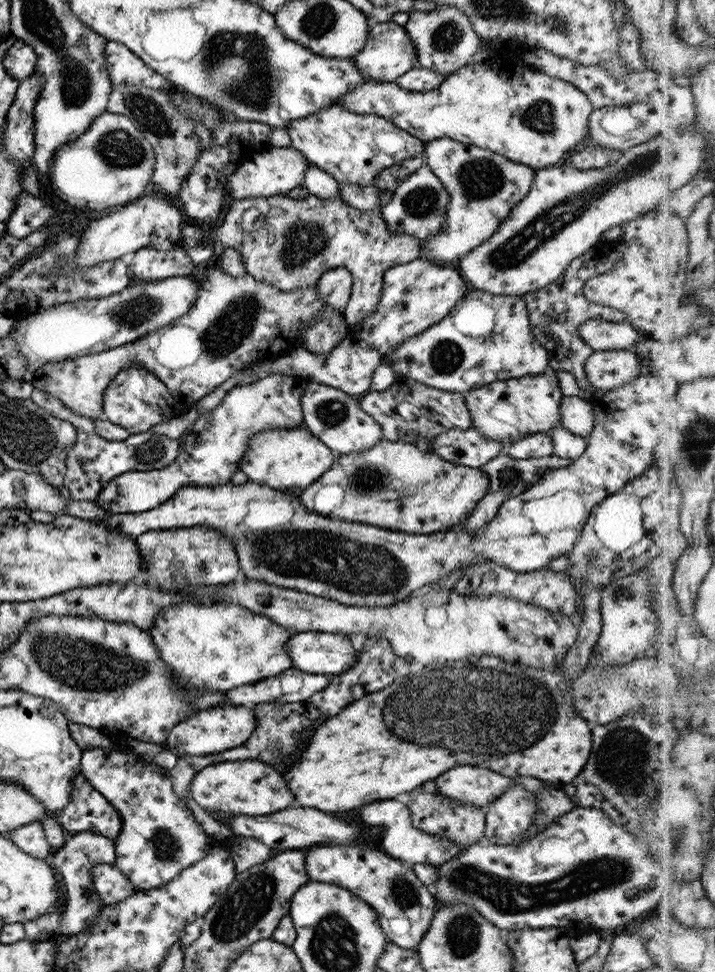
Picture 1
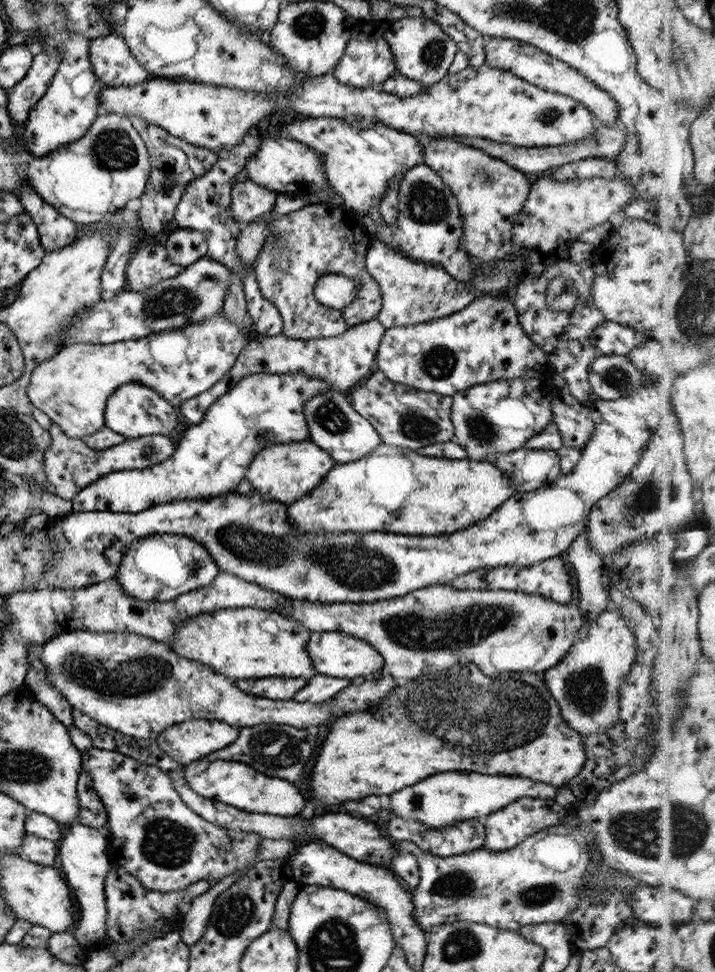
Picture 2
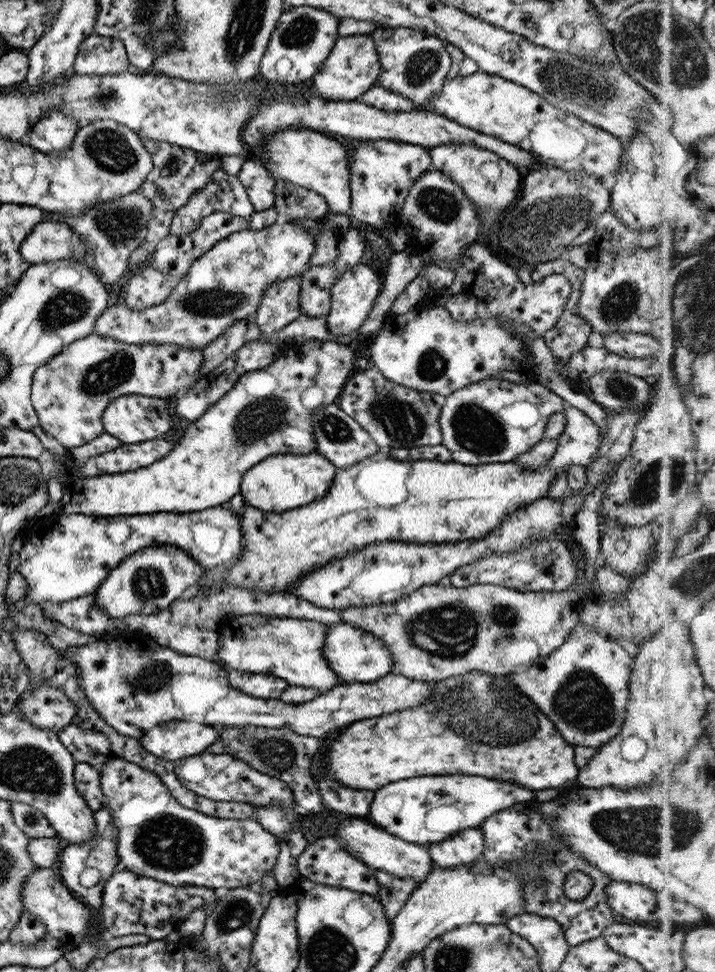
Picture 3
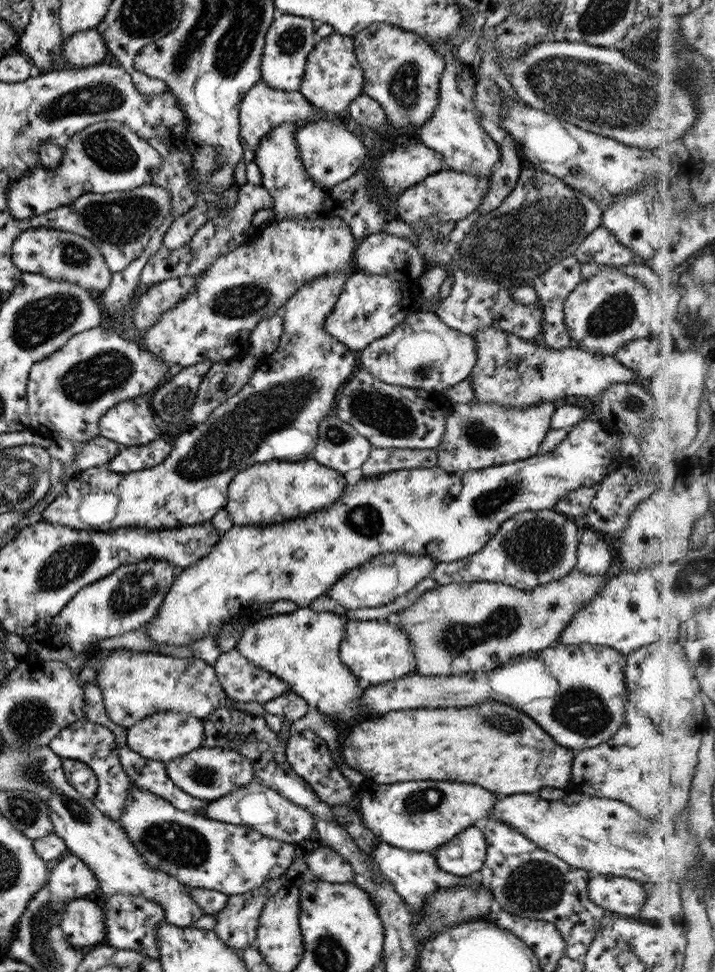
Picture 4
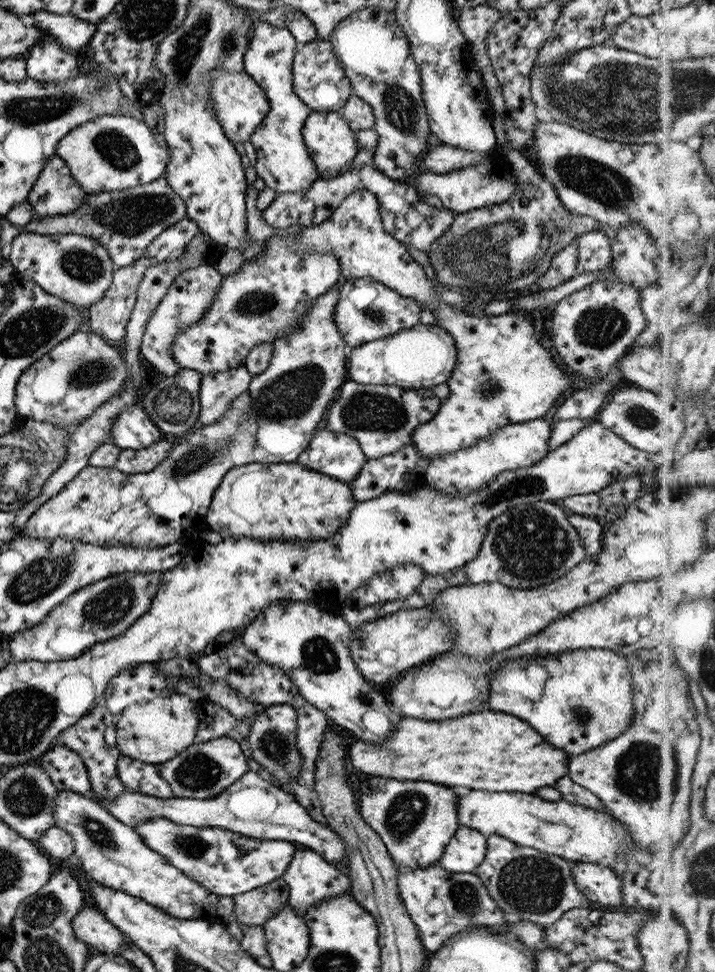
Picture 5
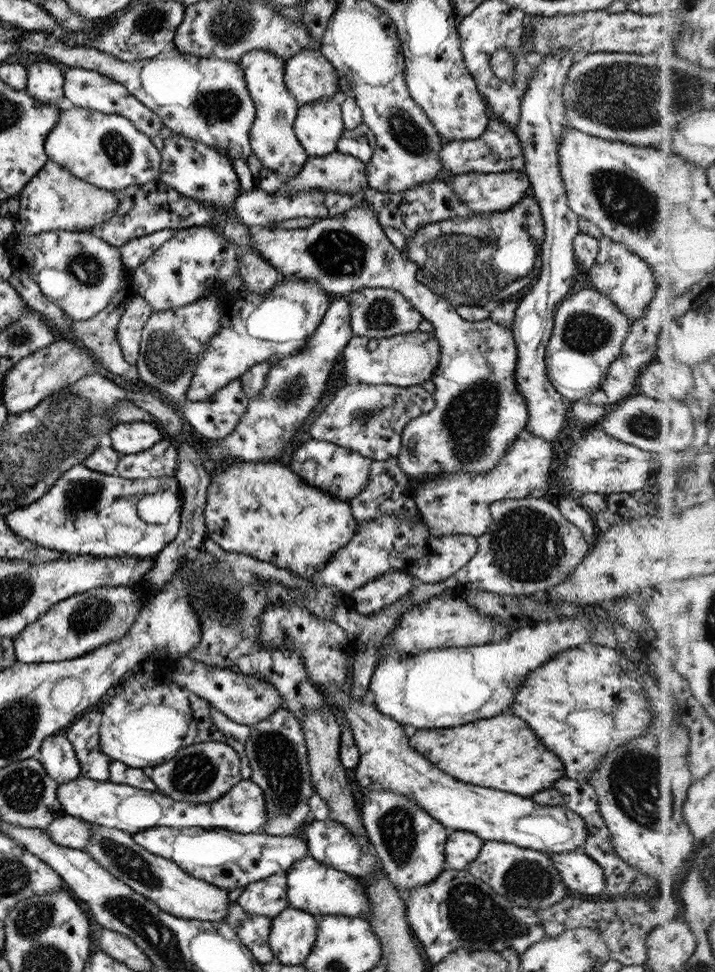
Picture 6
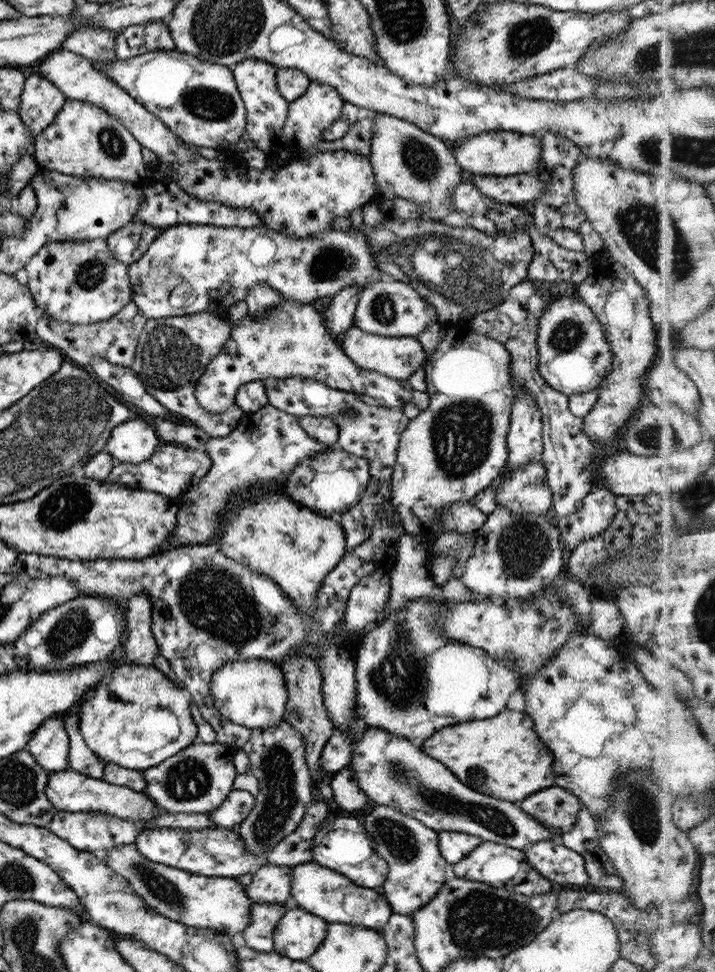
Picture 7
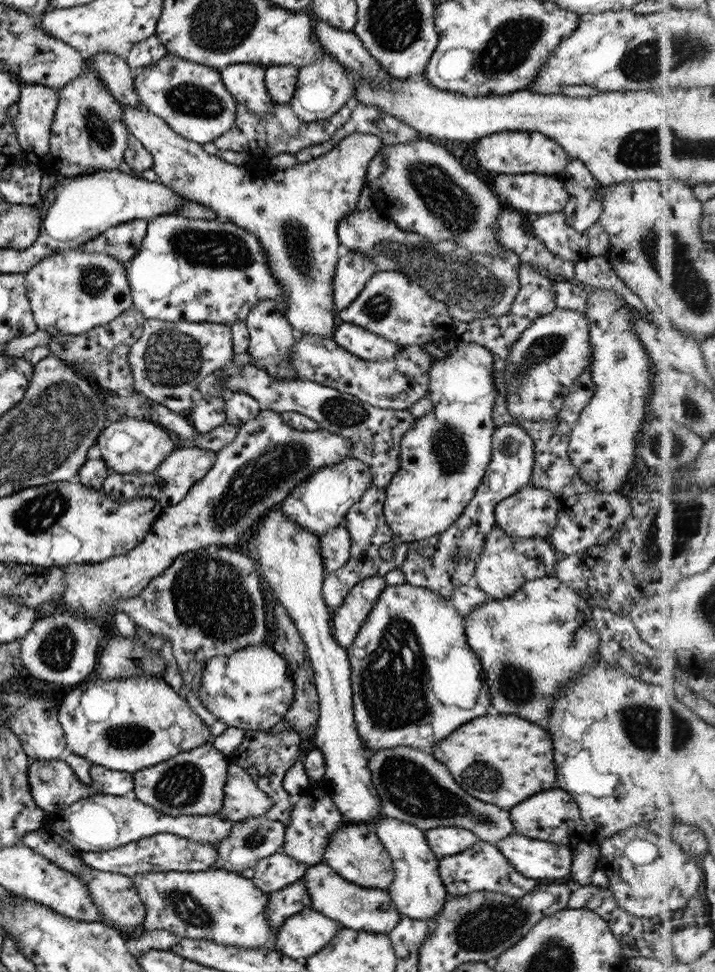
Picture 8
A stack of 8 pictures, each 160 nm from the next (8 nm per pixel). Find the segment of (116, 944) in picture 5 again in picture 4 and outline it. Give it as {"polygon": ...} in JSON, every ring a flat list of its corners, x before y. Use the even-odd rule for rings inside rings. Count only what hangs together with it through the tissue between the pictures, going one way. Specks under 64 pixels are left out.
{"polygon":[[83,898,66,902,58,927,64,940,75,948,105,943,104,914,97,901]]}

